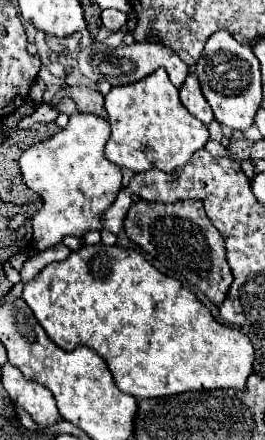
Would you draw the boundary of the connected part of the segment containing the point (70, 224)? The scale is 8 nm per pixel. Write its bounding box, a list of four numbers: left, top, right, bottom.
[20,113,122,251]

